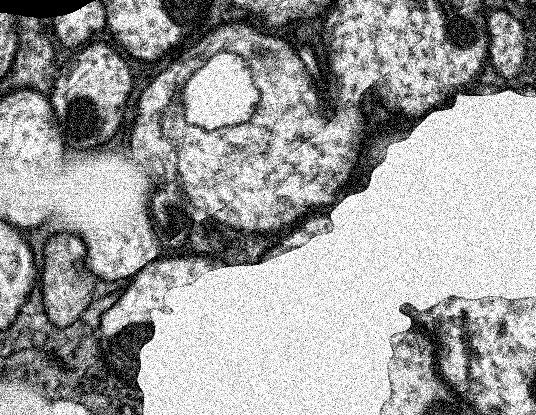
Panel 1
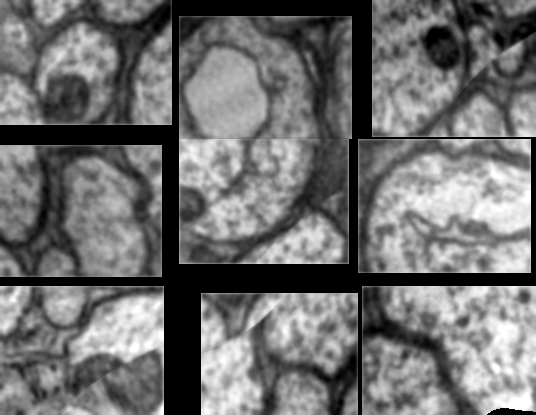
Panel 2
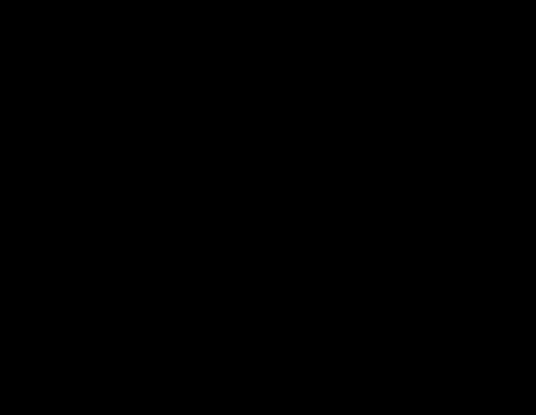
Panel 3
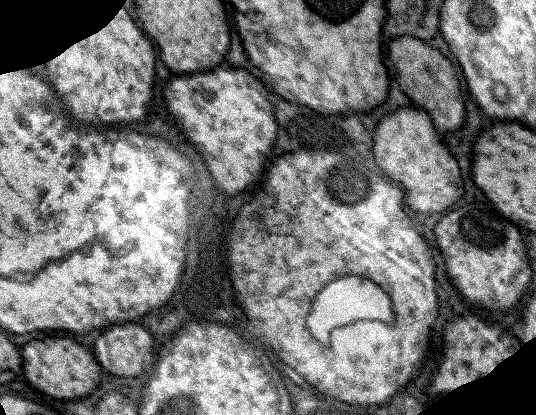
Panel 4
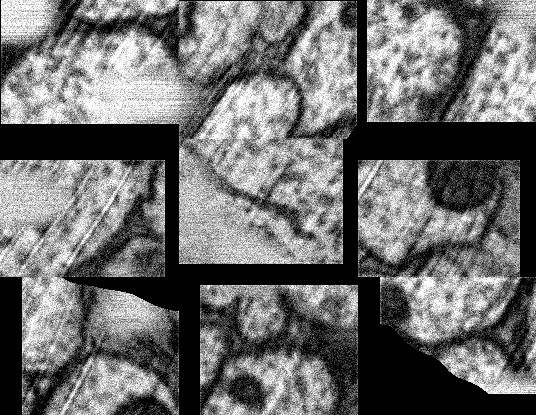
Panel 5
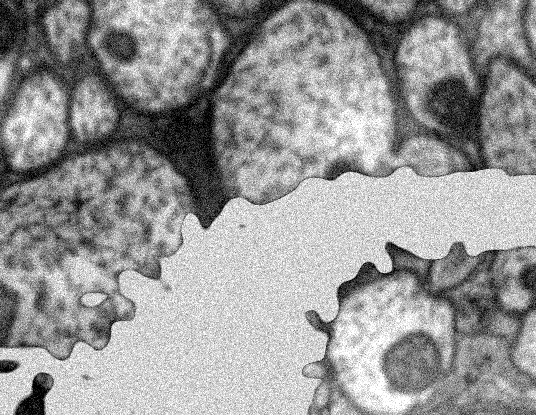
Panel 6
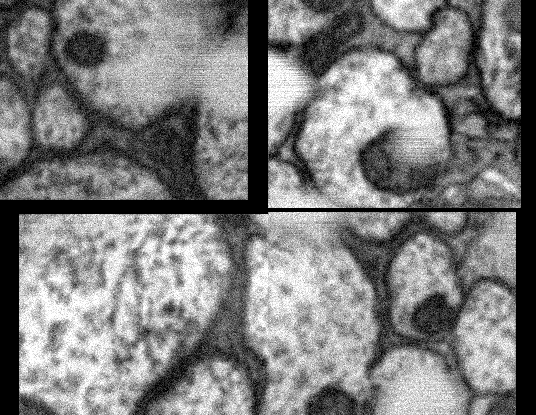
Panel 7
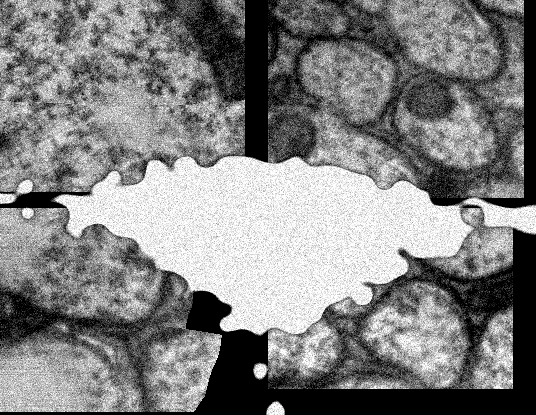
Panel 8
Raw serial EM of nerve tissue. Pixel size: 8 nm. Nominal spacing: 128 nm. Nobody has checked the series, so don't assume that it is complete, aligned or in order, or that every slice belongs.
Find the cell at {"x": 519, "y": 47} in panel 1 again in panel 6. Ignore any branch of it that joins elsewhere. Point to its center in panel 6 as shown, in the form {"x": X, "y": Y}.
{"x": 64, "y": 28}

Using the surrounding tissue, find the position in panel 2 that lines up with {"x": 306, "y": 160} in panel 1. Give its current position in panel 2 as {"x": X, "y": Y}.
{"x": 270, "y": 174}

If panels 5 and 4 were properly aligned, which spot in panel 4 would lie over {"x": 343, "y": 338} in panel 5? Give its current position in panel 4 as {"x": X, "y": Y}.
{"x": 187, "y": 295}

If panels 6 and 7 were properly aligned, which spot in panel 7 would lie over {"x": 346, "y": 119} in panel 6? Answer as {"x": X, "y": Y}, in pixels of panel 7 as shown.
{"x": 330, "y": 347}

